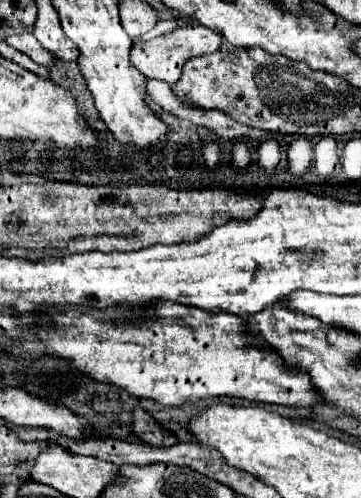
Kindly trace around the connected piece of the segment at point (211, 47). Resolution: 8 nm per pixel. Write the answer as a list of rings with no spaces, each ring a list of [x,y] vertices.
[[[203,25],[195,27],[181,27],[169,35],[159,35],[149,41],[137,41],[131,49],[131,63],[149,79],[165,81],[167,85],[175,85],[181,77],[181,69],[191,57],[199,57],[203,53],[215,53],[221,45],[221,33],[217,29],[209,29]]]

